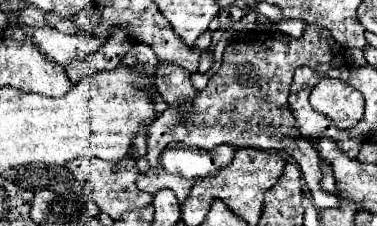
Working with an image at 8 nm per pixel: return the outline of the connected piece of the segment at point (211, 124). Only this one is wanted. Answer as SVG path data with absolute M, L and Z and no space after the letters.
M308 25L300 39L290 39L288 43L282 43L270 33L254 33L250 37L238 37L230 45L226 45L222 67L210 77L206 89L202 89L194 97L188 123L186 125L180 123L180 115L176 109L166 109L152 123L152 129L148 129L145 157L151 167L156 167L164 147L170 143L184 143L188 147L204 147L204 149L214 149L218 145L232 145L232 147L286 151L300 165L306 185L312 193L314 207L316 209L338 207L342 201L336 199L336 195L324 193L318 185L320 183L318 153L310 149L310 139L302 137L296 127L294 115L288 107L288 89L294 71L302 65L326 73L332 67L340 67L344 63L346 63L344 47L340 47L330 37L328 29L320 29L318 25Z

